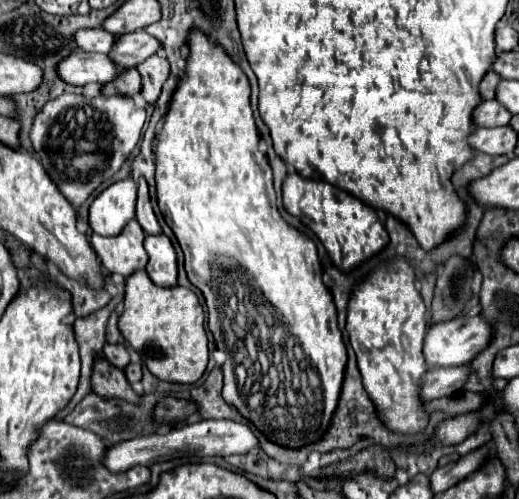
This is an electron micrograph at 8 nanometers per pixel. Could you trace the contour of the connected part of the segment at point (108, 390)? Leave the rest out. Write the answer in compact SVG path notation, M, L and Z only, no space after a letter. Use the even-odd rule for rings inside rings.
M102 354L96 356L96 364L92 368L92 390L104 398L122 398L128 402L140 400L140 396L132 390L130 382L126 380L124 372L108 364L108 360L102 358Z

